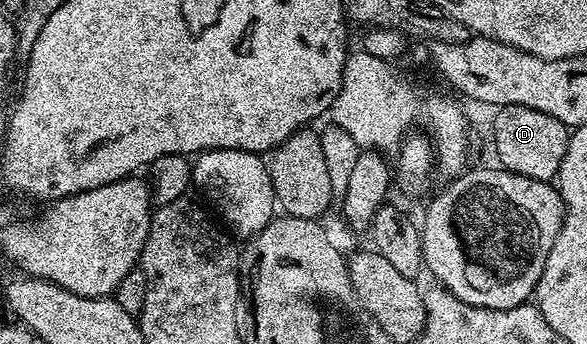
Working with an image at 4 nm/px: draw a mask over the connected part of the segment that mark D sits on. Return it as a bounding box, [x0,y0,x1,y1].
[492,105,570,183]

